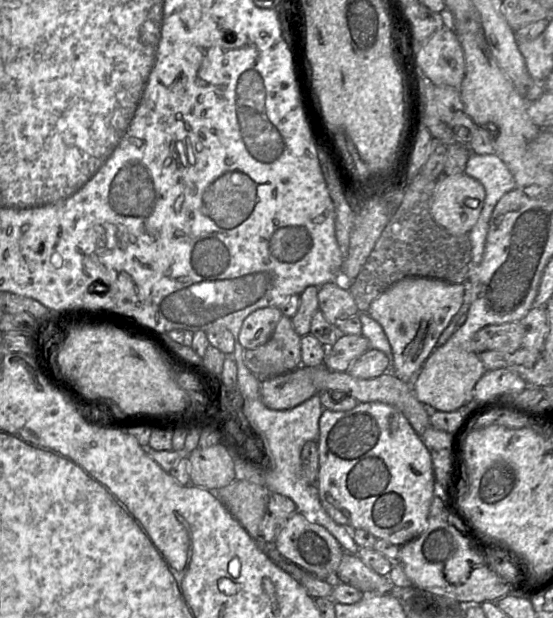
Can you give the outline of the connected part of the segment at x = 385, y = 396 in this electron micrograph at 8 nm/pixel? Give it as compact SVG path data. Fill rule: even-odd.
M324 365L313 368L312 382L318 392L339 390L356 398L359 403L382 402L394 406L407 418L412 428L419 436L422 436L426 429L431 426L431 416L428 414L426 405L417 399L412 388L412 383L402 381L392 371L372 379L358 379L351 376L347 371L331 371Z

